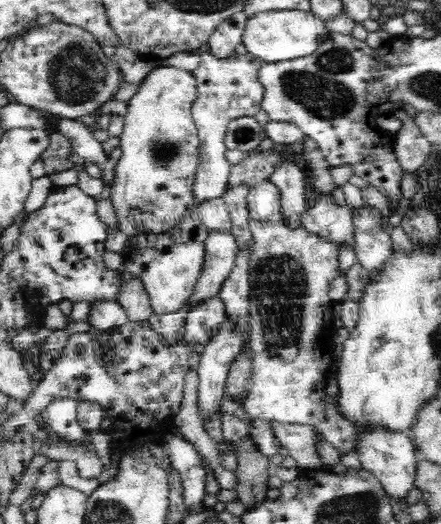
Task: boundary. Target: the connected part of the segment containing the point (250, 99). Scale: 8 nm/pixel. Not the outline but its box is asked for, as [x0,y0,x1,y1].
[191,50,264,205]

